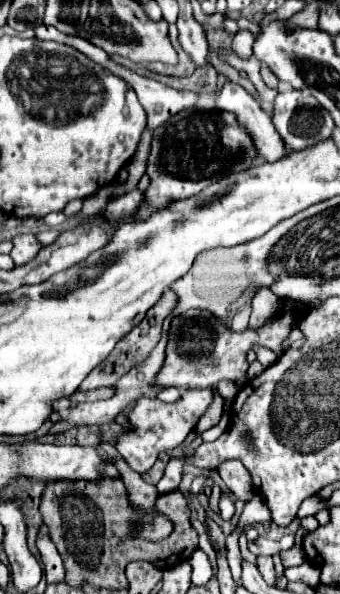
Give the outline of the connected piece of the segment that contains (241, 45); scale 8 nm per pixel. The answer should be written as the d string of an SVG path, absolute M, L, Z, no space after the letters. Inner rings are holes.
M239 30L232 41L232 50L242 59L248 59L252 55L254 36L250 31Z

